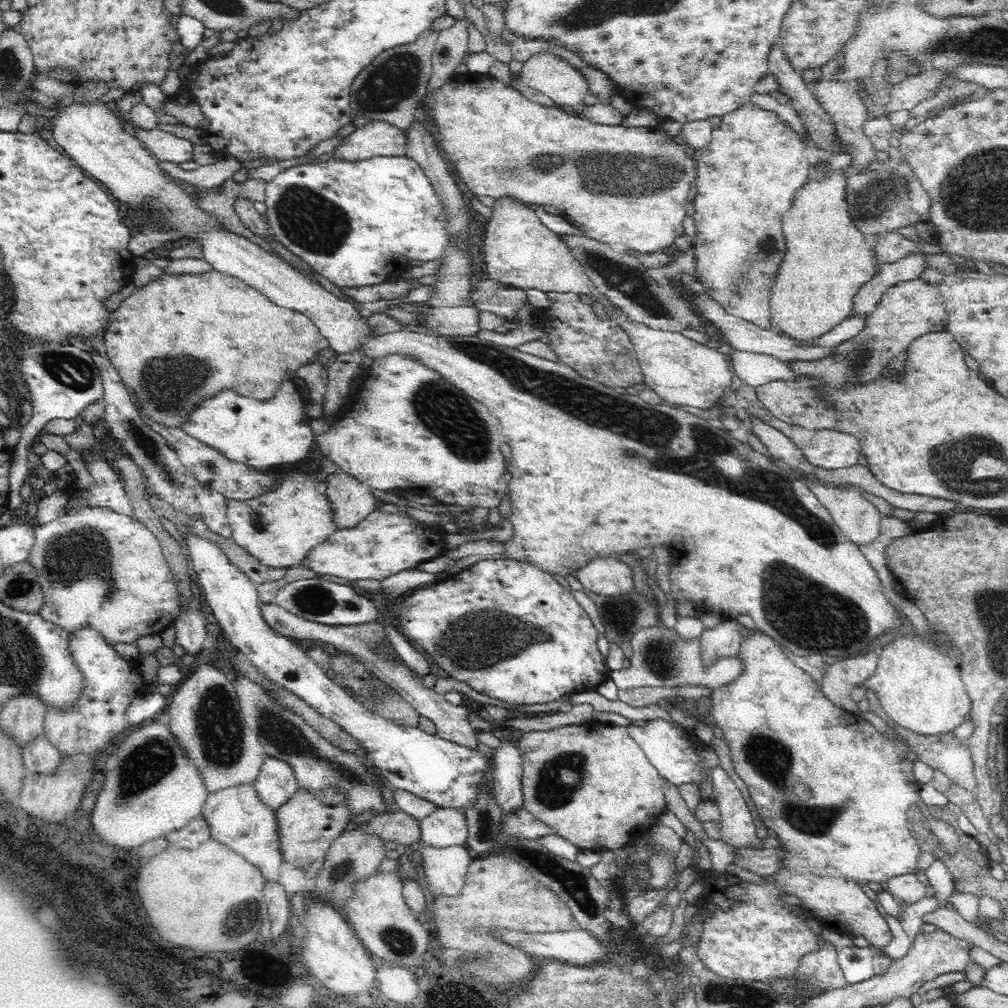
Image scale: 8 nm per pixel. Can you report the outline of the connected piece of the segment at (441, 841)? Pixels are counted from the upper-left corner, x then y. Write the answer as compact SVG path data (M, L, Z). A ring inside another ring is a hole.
M436 806L421 823L422 839L434 845L466 844L468 840L468 825L463 809Z

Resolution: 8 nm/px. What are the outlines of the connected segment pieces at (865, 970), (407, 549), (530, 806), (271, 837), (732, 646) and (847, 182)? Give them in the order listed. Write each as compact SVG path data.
M846 946L835 948L838 967L842 971L844 982L848 986L868 980L873 971L874 951L871 947Z
M376 509L354 528L336 530L317 544L304 558L304 563L317 575L331 575L349 582L384 580L399 572L417 569L446 552L446 533L441 526L419 522L402 512L382 512Z
M591 721L546 732L527 732L522 734L517 748L522 753L523 766L521 805L582 851L622 849L650 830L666 812L659 774L625 727Z
M246 781L209 793L202 808L202 815L208 819L210 832L216 839L236 849L248 861L260 865L265 879L276 879L279 876L279 866L284 860L280 831L282 823L277 809L264 802L254 784L255 781Z
M735 617L722 619L714 628L703 627L700 637L704 659L731 655L739 650L742 636L741 625Z
M895 165L888 170L874 171L868 175L854 170L854 174L843 180L843 201L846 203L852 224L862 234L870 233L877 236L884 232L894 232L923 219L912 209L910 179L904 173L900 173Z

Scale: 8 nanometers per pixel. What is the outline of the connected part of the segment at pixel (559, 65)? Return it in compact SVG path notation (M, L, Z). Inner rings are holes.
M546 49L532 53L524 60L522 69L519 72L521 80L526 86L542 92L546 98L551 98L558 107L573 107L579 109L583 106L583 98L589 91L588 79L584 73L578 71L570 61Z

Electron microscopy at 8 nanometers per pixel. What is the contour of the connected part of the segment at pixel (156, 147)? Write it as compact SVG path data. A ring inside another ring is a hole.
M119 113L119 115L124 121L128 122L130 130L134 132L138 140L143 142L145 147L161 161L180 164L180 162L193 160L193 149L190 141L176 137L156 127L152 130L142 129L132 121L129 113Z

